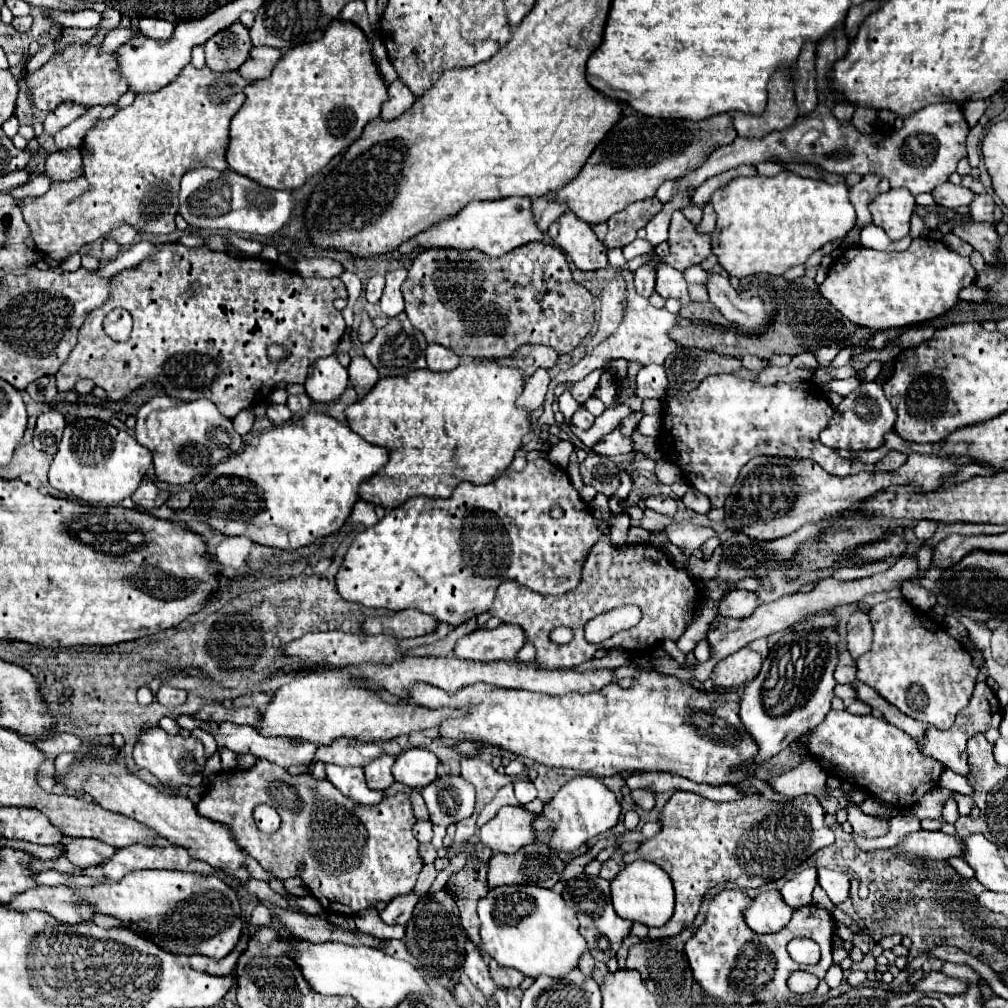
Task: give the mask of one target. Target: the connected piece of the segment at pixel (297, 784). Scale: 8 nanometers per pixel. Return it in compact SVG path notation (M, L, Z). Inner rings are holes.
M258 759L250 769L220 771L212 781L210 789L206 787L196 807L202 817L230 825L242 849L250 857L254 857L266 871L274 873L282 881L290 877L300 877L310 893L320 901L326 913L352 917L358 911L376 907L380 901L390 901L396 895L406 895L414 889L418 873L424 865L422 857L418 855L418 839L412 835L416 817L408 793L390 795L378 805L358 805L342 795L328 779L314 779L310 773L290 775L284 767L276 767L274 763ZM260 803L274 807L282 817L280 829L272 835L256 829L252 811Z

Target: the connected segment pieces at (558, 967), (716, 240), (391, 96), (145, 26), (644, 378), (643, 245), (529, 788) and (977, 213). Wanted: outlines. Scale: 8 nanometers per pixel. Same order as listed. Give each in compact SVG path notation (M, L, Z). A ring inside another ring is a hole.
M500 885L488 891L484 899L478 901L478 915L482 921L480 937L482 937L482 949L486 955L496 959L504 967L514 967L522 971L524 975L538 977L558 977L566 975L572 967L578 965L580 955L586 951L586 941L578 933L578 919L576 913L564 903L560 893L554 893L552 889L544 889L538 885Z
M780 171L778 175L774 177L762 177L762 175L752 175L752 177L734 177L732 181L728 181L724 187L716 189L710 197L710 205L714 207L716 211L716 229L712 233L712 253L718 257L718 263L720 267L724 267L728 271L730 277L748 277L748 275L758 275L758 273L764 273L764 275L784 275L790 267L794 265L804 265L806 259L816 251L820 249L822 245L834 241L834 239L842 239L846 237L846 233L854 227L856 223L856 213L854 213L854 207L848 199L848 187L844 183L836 183L836 185L828 185L826 181L816 181L816 179L806 179L806 177L800 177L796 173L790 173L790 171Z
M396 79L388 87L388 101L382 105L382 119L386 119L386 121L396 119L404 111L408 111L414 101L416 101L414 93L400 79Z
M142 17L140 23L140 33L150 37L150 39L160 39L160 41L166 41L170 39L172 31L174 31L174 25L164 21L164 19L154 19L154 17Z
M648 365L638 371L636 395L640 399L660 399L668 389L668 379L662 365Z
M636 238L630 245L626 245L622 251L624 251L624 257L626 261L638 257L638 255L644 255L644 253L650 253L654 247L645 239Z
M516 781L514 783L514 791L516 791L516 799L522 805L528 803L528 801L534 801L536 795L538 795L538 791L536 791L536 787L534 787L532 781Z
M974 195L970 203L970 215L974 221L992 221L994 201L990 195Z

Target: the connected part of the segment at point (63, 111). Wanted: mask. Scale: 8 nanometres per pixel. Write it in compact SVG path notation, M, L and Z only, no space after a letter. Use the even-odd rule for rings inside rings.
M66 101L66 103L60 103L60 107L56 107L54 111L48 113L48 117L44 119L44 131L54 135L58 133L60 129L64 129L66 125L70 125L72 121L76 121L78 117L82 117L88 109L84 105L78 105L78 103L72 103L72 101Z

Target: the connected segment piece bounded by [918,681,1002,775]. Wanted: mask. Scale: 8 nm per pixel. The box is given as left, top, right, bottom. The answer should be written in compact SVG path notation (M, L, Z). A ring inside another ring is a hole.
M978 681L970 703L956 715L954 725L950 729L946 729L946 731L940 731L940 729L930 727L926 739L924 741L918 741L918 743L924 749L924 755L928 755L932 759L938 759L944 767L952 769L958 775L968 775L970 773L970 767L968 767L966 741L972 735L976 735L976 733L984 733L990 727L998 727L1000 721L1002 721L1002 707L1000 707L1000 701L998 701L996 693L986 685L986 681Z

